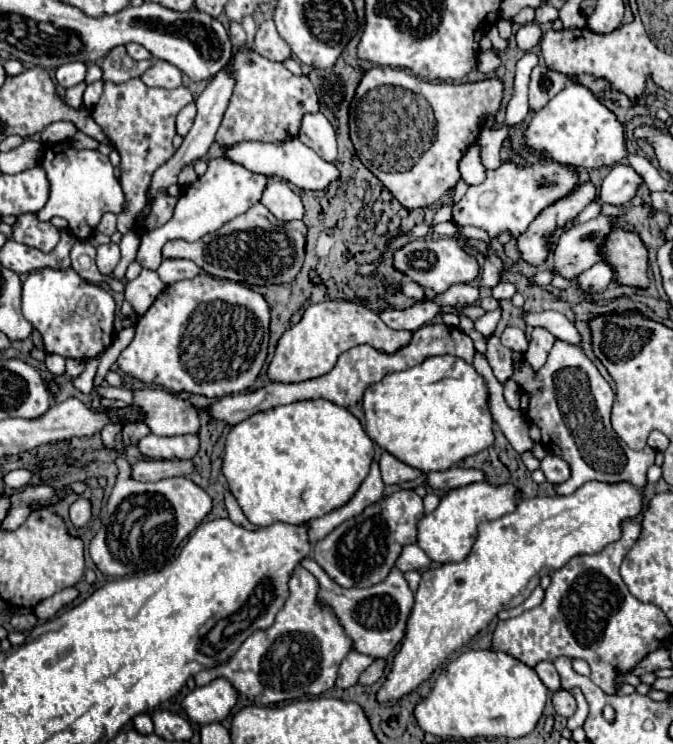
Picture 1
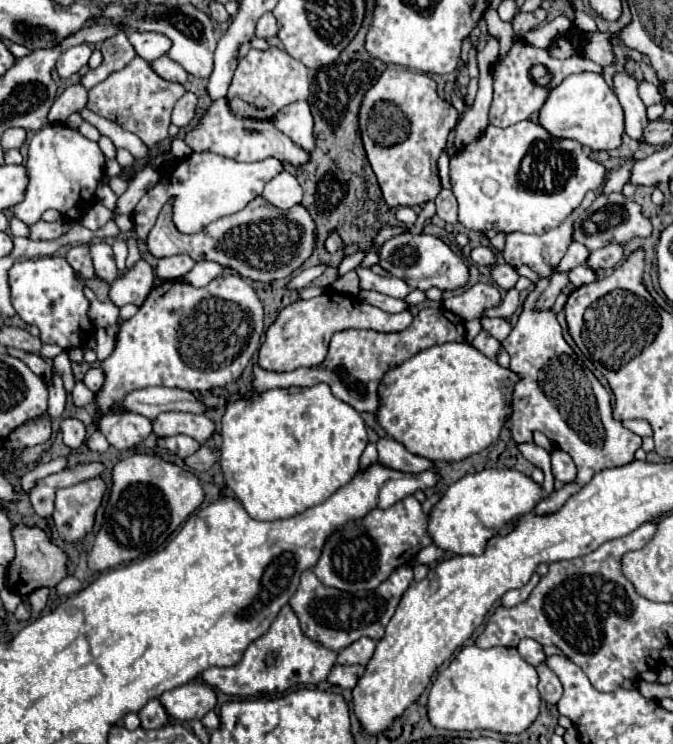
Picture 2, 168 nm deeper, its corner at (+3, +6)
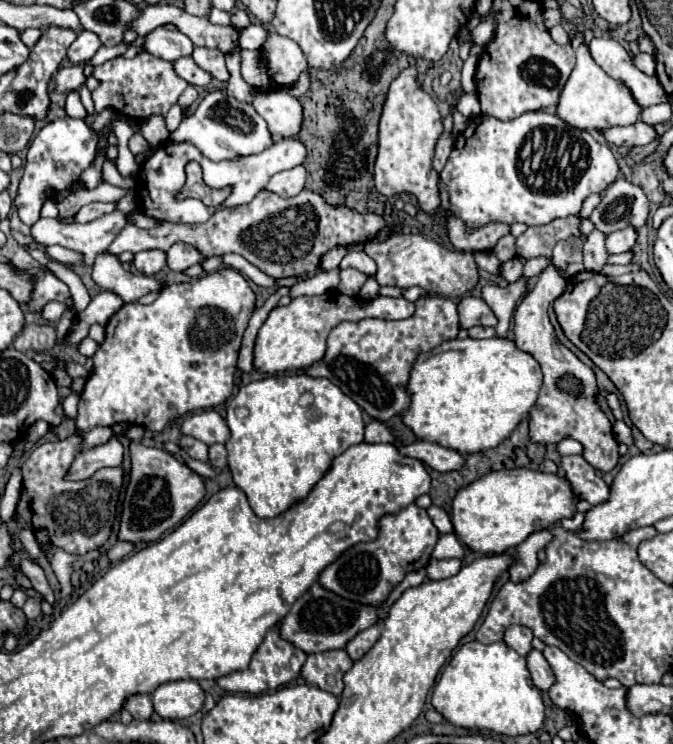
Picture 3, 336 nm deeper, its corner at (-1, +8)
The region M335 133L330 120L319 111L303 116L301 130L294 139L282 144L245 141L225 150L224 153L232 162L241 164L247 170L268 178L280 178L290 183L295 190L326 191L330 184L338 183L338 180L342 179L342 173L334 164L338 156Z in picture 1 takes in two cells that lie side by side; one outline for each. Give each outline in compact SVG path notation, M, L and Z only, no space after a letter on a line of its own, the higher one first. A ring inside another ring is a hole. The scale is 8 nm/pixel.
M321 111L303 116L299 140L315 151L320 158L335 163L338 156L336 130L330 120Z
M299 137L282 142L282 144L245 141L225 150L224 153L232 162L241 164L247 170L268 178L280 178L290 183L295 190L326 191L330 184L338 183L338 180L342 179L342 173L334 163L320 158L315 151L303 144Z

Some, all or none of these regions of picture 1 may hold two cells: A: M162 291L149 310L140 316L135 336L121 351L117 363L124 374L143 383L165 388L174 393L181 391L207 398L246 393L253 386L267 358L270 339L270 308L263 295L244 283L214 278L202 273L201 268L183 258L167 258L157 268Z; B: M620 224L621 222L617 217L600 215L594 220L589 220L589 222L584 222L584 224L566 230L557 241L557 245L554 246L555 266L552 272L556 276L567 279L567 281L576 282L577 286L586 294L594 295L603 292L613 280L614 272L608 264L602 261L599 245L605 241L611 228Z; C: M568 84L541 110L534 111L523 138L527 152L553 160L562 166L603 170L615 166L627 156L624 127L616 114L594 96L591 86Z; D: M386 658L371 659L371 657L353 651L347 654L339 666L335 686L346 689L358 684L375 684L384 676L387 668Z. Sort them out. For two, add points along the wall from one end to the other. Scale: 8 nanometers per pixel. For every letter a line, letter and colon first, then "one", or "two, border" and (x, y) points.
A: two, border (202, 273), (198, 273), (192, 278), (180, 279), (163, 285)
B: two, border (601, 261), (597, 261), (583, 271), (576, 278), (576, 281)
C: one
D: two, border (374, 659), (358, 677), (358, 682)

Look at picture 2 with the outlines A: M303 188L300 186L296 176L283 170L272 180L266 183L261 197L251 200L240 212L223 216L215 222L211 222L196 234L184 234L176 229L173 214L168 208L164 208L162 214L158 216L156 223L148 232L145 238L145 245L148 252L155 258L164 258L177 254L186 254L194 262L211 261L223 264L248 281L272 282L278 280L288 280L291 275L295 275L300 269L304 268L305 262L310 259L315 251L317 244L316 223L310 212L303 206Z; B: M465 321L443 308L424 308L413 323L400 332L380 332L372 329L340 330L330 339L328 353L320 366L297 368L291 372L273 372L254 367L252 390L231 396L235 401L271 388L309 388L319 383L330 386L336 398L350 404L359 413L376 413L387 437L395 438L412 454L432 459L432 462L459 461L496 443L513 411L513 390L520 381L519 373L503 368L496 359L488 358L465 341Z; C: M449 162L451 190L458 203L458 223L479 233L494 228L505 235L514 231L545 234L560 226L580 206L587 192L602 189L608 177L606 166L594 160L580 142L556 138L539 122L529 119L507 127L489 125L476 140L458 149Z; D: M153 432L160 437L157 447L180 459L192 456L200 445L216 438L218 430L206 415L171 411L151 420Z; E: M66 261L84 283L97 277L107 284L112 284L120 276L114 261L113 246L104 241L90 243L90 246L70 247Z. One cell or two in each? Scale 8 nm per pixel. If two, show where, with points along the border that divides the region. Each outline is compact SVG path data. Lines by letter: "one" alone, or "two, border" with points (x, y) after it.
A: two, border (261, 197), (281, 209), (286, 209), (298, 202), (300, 203)
B: two, border (464, 341), (445, 341), (425, 347), (392, 367), (377, 387), (379, 405), (376, 413)
C: one
D: two, border (160, 437), (184, 434), (193, 437), (200, 444)
E: two, border (89, 246), (88, 251), (93, 272), (96, 276)

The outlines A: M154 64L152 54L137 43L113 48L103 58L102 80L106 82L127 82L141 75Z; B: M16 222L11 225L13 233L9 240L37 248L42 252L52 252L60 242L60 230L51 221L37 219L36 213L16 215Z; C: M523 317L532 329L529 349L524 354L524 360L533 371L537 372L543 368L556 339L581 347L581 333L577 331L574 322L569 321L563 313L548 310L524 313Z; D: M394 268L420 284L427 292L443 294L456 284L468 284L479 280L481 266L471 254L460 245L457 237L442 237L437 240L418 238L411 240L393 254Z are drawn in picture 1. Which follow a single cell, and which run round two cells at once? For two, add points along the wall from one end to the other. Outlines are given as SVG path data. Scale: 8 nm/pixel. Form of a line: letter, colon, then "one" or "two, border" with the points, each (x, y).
A: two, border (124, 46), (126, 53), (134, 59), (151, 58)
B: one
C: two, border (531, 328), (543, 327), (555, 339)
D: one

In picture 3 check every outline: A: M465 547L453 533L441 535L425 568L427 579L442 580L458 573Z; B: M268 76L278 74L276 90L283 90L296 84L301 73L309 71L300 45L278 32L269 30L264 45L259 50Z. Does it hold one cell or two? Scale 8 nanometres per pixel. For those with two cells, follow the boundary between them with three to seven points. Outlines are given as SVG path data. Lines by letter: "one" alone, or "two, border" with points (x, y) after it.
A: two, border (431, 559), (451, 557), (460, 559)
B: one

